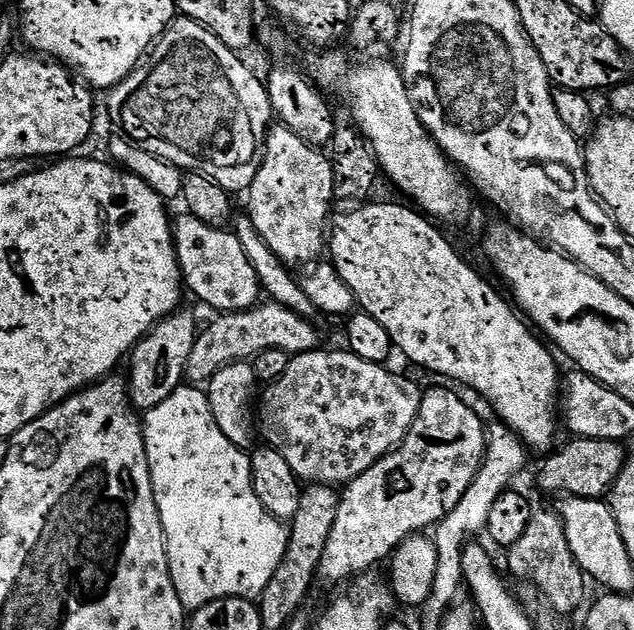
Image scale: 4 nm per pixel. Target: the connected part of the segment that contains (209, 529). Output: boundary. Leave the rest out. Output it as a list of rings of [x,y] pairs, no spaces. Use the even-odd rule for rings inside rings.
[[[182,384],[169,398],[162,400],[162,404],[158,404],[154,409],[147,411],[143,415],[142,425],[144,428],[144,447],[148,457],[148,467],[150,468],[150,480],[154,488],[154,500],[160,513],[164,539],[166,540],[168,571],[174,580],[174,588],[178,592],[178,600],[182,600],[185,611],[195,612],[201,610],[203,606],[219,598],[247,598],[252,600],[263,594],[266,584],[270,584],[270,580],[278,572],[278,564],[282,564],[282,556],[288,548],[288,530],[285,523],[278,521],[273,514],[268,514],[266,508],[262,508],[252,483],[252,459],[241,447],[236,446],[226,437],[222,432],[222,428],[218,428],[208,403],[207,393],[195,385]],[[192,470],[208,470],[208,494],[188,494],[192,490]]]

